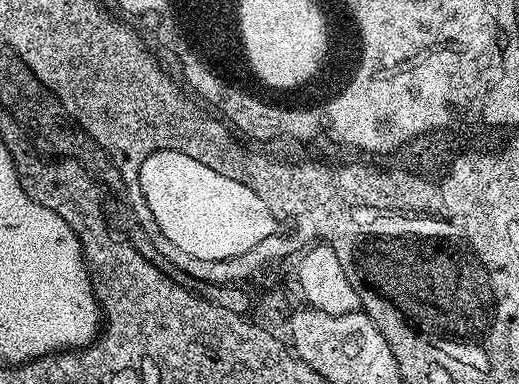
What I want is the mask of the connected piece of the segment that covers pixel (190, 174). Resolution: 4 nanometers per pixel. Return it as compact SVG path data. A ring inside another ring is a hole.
M158 150L152 156L148 156L140 166L136 188L143 196L143 205L152 212L161 234L182 252L202 260L232 259L243 255L244 252L261 246L264 240L273 237L278 230L271 209L260 196L256 195L256 192L252 192L247 185L240 184L239 181L221 176L220 172L213 171L206 164L185 156L182 152Z

